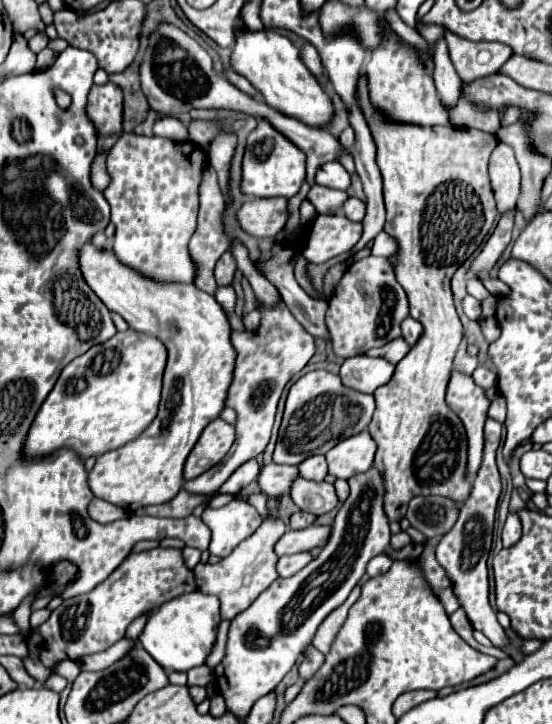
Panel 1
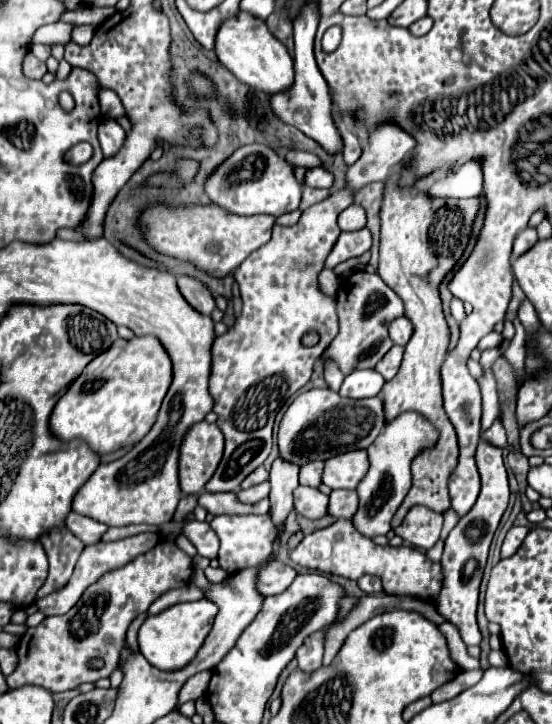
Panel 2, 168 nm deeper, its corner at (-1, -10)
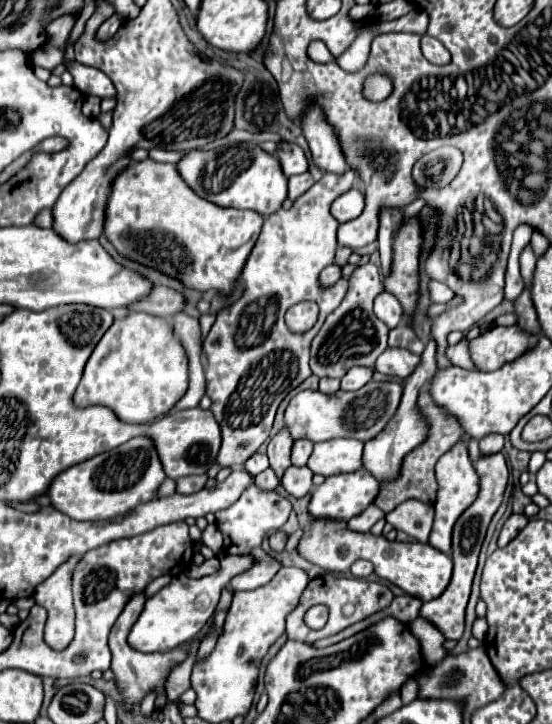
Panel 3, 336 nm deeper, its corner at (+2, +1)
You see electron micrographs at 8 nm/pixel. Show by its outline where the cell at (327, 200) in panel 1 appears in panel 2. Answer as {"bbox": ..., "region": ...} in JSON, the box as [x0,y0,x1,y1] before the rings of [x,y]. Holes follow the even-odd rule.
{"bbox":[299,188,329,210],"region":[[[303,188],[303,196],[301,196],[301,206],[299,210],[305,210],[317,202],[321,202],[323,198],[329,196],[329,190],[315,190],[315,188]]]}

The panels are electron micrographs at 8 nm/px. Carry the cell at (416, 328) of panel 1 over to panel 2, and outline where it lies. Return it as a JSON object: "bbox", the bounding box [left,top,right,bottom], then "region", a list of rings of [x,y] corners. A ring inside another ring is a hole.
{"bbox":[389,316,413,346],"region":[[[401,316],[401,318],[395,318],[391,324],[389,324],[389,338],[393,340],[393,344],[399,344],[399,346],[405,346],[409,342],[413,334],[413,326],[411,322]]]}

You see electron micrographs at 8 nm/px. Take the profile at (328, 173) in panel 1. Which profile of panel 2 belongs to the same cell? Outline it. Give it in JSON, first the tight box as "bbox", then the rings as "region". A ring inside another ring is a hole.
{"bbox":[305,168,333,188],"region":[[[309,168],[305,172],[305,186],[311,188],[331,188],[333,176],[323,168]]]}

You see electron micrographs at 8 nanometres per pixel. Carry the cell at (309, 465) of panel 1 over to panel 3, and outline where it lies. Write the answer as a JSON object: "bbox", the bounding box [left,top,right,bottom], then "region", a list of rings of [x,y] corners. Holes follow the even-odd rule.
{"bbox":[292,441,312,467],"region":[[[294,441],[292,447],[292,465],[296,467],[306,467],[310,455],[312,455],[312,443],[310,441]]]}

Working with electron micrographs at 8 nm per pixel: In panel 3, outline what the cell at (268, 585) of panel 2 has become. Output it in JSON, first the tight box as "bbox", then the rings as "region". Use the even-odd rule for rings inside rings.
{"bbox":[230,549,282,591],"region":[[[254,549],[252,551],[252,567],[246,569],[244,573],[232,577],[230,587],[234,591],[246,591],[246,589],[258,589],[262,585],[266,585],[268,581],[272,581],[272,577],[280,571],[282,563],[276,555],[270,555],[262,549]]]}

